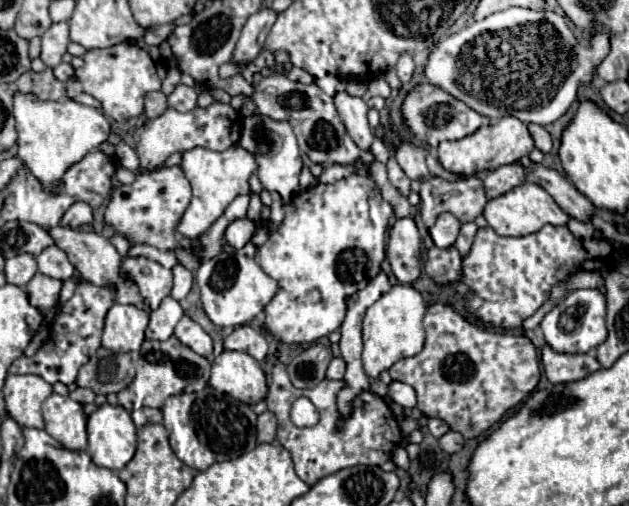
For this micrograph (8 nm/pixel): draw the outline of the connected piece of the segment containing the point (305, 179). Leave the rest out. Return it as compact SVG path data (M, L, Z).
M303 167L299 176L299 186L302 190L314 187L318 184L317 177L313 176L308 167Z

